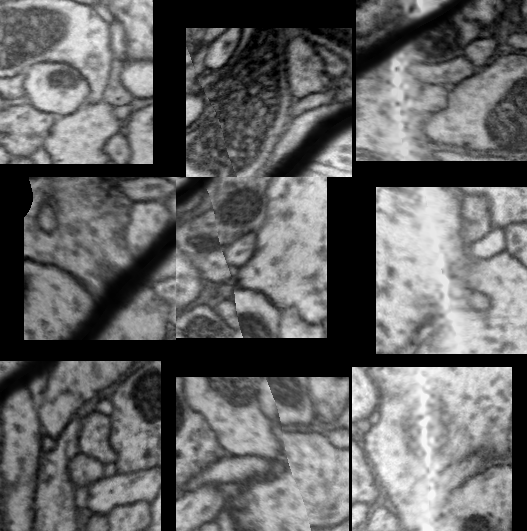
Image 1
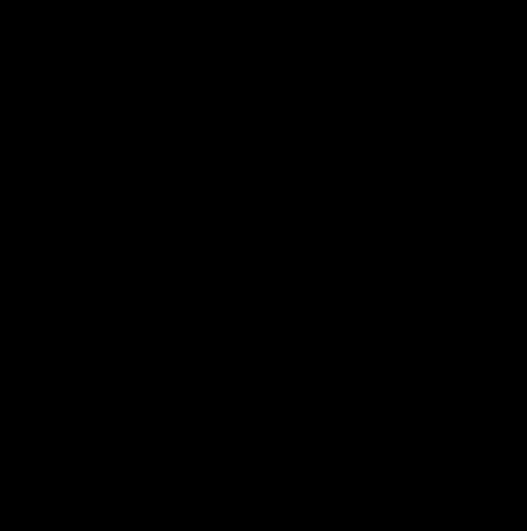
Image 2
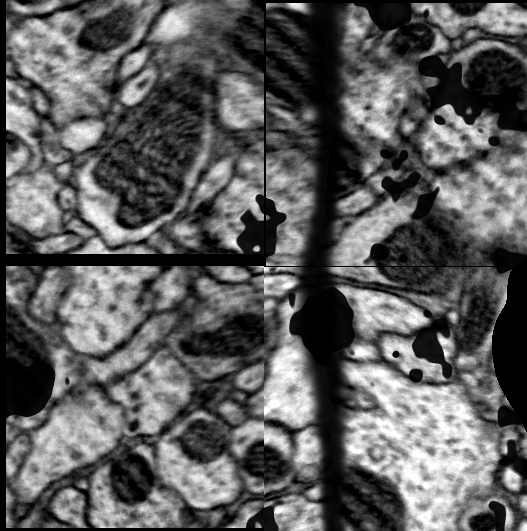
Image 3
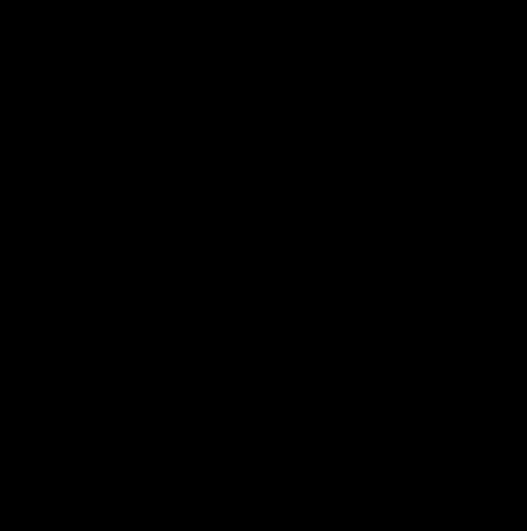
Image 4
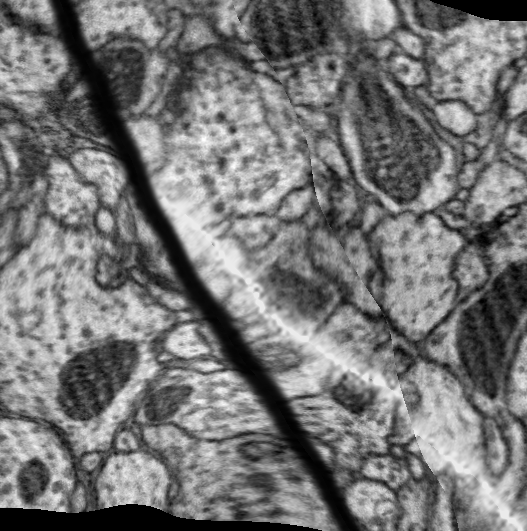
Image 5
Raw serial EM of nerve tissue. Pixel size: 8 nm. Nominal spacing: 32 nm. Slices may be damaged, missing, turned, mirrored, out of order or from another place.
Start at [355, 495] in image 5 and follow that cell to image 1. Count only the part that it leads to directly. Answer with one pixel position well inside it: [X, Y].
[124, 522]

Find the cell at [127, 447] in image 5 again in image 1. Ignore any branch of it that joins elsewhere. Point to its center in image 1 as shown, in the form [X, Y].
[381, 522]

